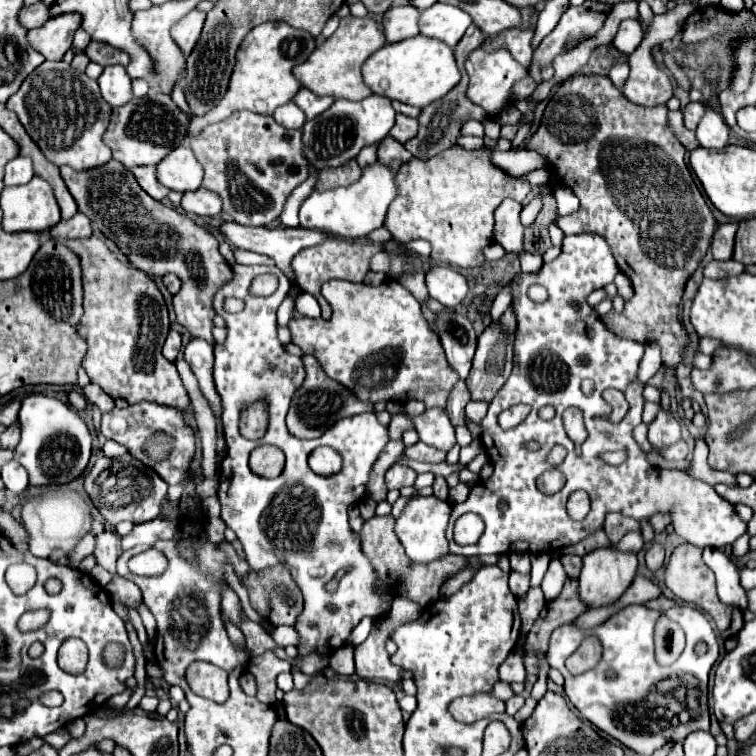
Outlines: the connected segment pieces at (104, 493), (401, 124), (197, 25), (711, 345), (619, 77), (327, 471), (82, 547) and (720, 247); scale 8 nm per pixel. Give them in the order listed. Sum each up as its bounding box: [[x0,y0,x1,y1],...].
[[84,454,168,526],[390,114,418,144],[170,10,206,56],[698,338,724,355],[608,63,630,91],[308,446,342,476],[68,534,94,568],[710,222,738,260]]

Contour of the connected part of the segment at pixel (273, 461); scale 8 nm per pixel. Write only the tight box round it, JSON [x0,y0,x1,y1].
[249,446,284,478]

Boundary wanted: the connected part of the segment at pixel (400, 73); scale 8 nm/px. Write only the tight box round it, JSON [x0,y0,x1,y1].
[362,34,460,108]

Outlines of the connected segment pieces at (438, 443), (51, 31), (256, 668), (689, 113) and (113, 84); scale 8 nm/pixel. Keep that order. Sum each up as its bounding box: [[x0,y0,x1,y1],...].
[[412,408,456,452],[26,14,82,60],[248,652,290,704],[684,102,704,130],[98,66,132,108]]

